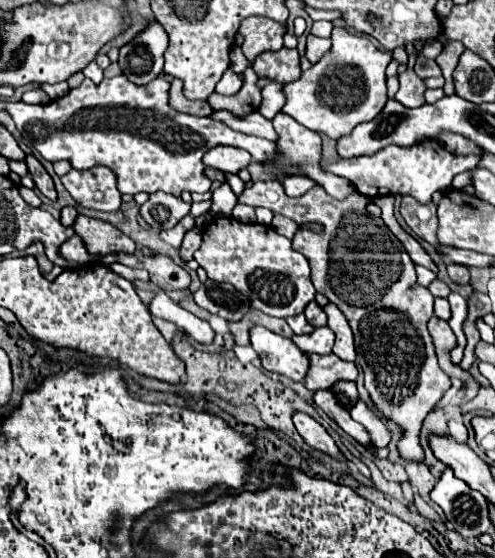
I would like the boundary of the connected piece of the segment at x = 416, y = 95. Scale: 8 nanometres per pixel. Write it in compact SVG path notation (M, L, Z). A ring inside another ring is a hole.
M415 72L399 74L399 90L395 94L395 100L405 104L407 108L417 108L425 102L423 92L425 92L425 84Z

